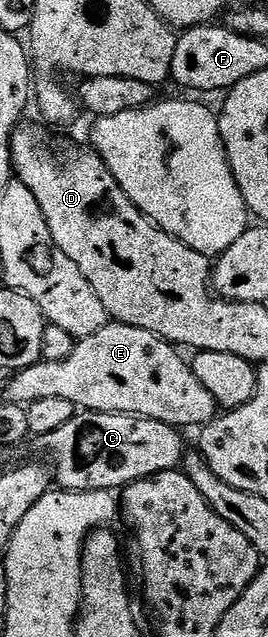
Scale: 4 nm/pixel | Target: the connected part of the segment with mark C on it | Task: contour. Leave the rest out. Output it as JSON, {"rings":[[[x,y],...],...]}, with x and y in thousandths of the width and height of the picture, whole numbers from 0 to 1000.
{"rings":[[[295,647],[243,672],[172,683],[175,706],[205,717],[198,750],[216,768],[269,772],[455,771],[485,757],[649,738],[690,717],[683,688],[657,670],[601,659],[493,650]]]}

